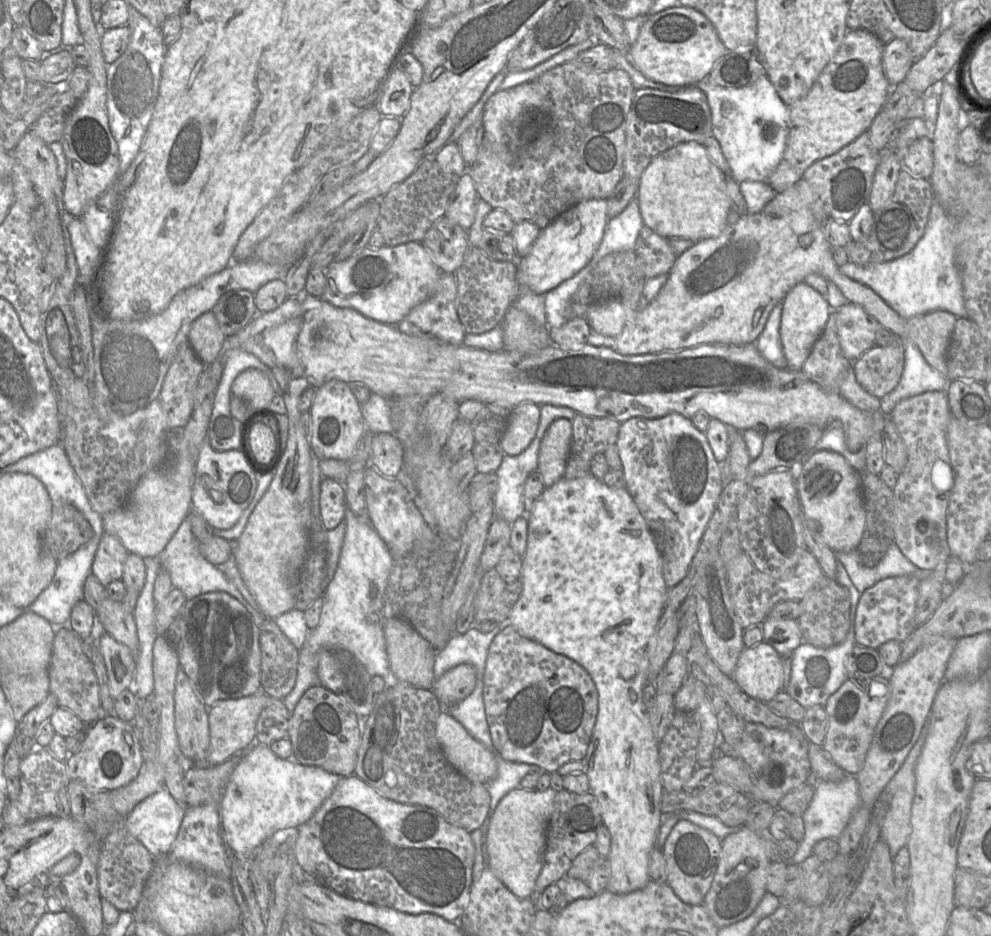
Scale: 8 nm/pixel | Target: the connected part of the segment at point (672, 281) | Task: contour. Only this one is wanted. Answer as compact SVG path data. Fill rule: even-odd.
M800 179L789 189L775 197L756 214L745 214L733 225L727 225L715 238L695 244L680 255L664 286L649 303L643 303L633 319L616 337L615 351L622 355L640 355L662 351L680 351L702 344L744 345L755 344L763 331L774 306L809 274L818 274L834 283L849 303L861 306L881 326L901 340L910 340L921 351L934 369L947 377L947 352L957 317L944 310L936 310L911 318L901 317L869 287L852 280L840 272L832 255L832 246L826 240L822 225L815 219L812 208L814 193L810 185Z

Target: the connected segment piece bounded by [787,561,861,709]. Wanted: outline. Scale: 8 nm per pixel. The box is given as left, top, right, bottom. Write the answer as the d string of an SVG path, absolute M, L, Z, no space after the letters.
M839 561L836 565L834 578L839 584L845 586L851 596L850 607L850 628L846 639L833 647L822 649L803 641L794 651L791 665L791 675L787 693L800 705L808 709L815 705L825 706L828 698L833 694L845 680L848 679L846 671L846 659L853 647L856 645L855 640L855 619L856 609L861 593L852 583L845 567Z

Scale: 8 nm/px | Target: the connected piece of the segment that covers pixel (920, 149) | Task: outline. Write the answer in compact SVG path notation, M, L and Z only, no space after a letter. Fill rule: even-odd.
M930 137L916 139L909 145L902 167L917 177L929 180L934 167L933 143Z

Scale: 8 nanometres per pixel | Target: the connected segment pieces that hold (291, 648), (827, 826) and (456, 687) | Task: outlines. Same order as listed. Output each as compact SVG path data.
M265 618L259 630L261 691L283 699L295 685L299 650L273 619Z
M846 774L837 782L818 780L813 798L802 815L804 822L804 837L798 843L794 856L785 860L788 864L800 865L812 853L814 845L825 838L837 839L846 827L851 816L860 805L860 793L856 774Z
M472 664L457 665L436 678L432 692L441 703L457 705L475 688L476 668Z

